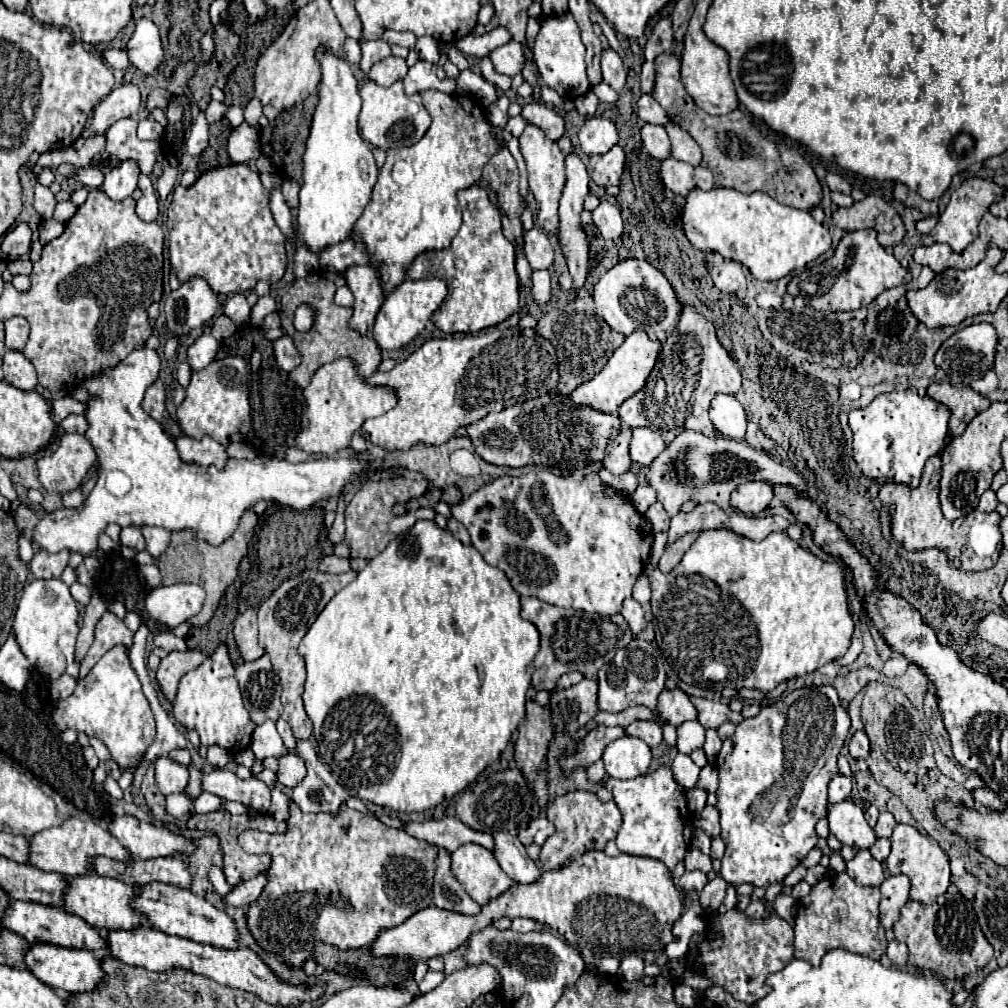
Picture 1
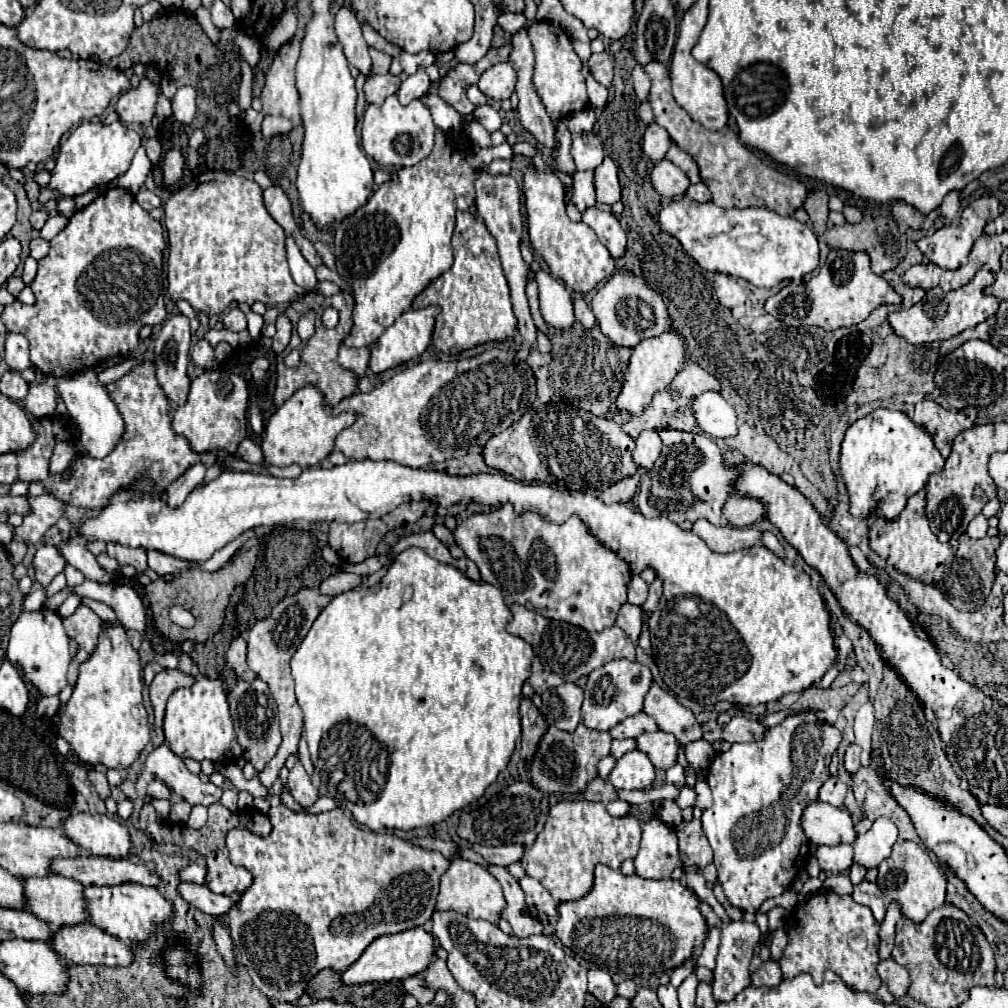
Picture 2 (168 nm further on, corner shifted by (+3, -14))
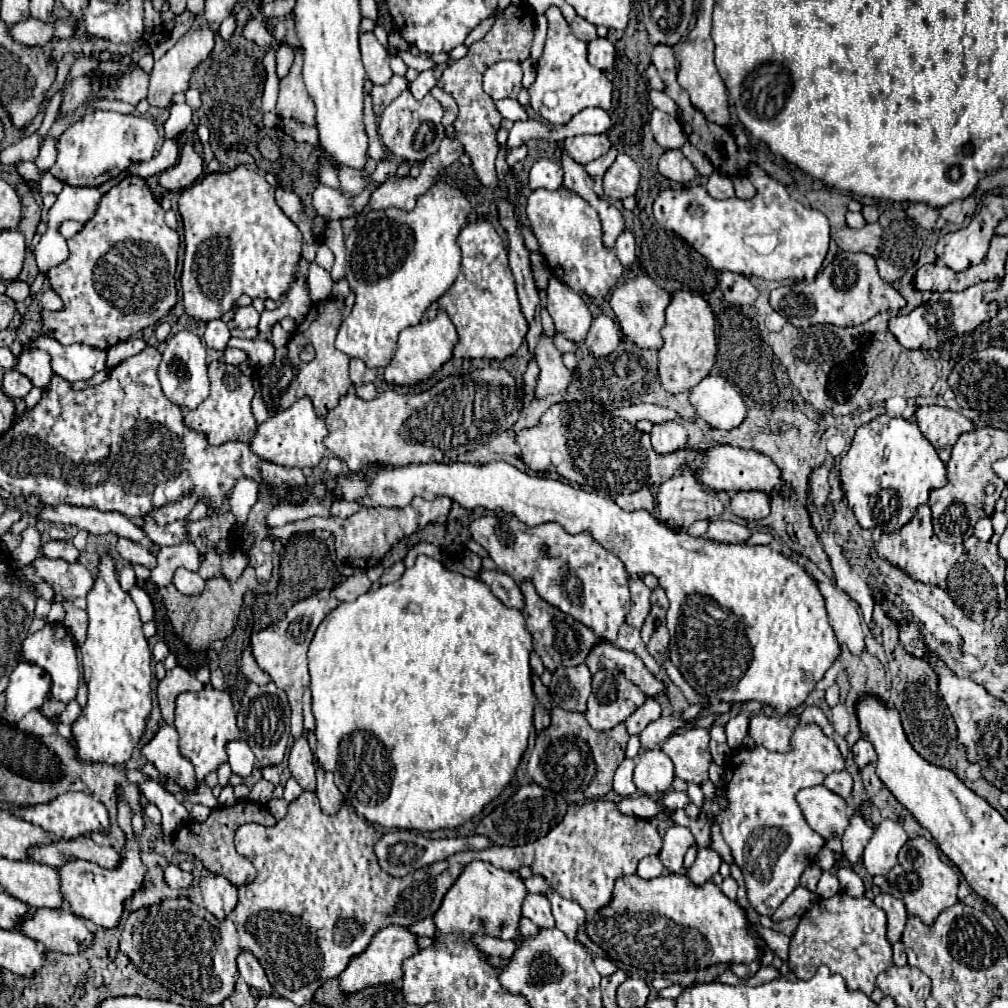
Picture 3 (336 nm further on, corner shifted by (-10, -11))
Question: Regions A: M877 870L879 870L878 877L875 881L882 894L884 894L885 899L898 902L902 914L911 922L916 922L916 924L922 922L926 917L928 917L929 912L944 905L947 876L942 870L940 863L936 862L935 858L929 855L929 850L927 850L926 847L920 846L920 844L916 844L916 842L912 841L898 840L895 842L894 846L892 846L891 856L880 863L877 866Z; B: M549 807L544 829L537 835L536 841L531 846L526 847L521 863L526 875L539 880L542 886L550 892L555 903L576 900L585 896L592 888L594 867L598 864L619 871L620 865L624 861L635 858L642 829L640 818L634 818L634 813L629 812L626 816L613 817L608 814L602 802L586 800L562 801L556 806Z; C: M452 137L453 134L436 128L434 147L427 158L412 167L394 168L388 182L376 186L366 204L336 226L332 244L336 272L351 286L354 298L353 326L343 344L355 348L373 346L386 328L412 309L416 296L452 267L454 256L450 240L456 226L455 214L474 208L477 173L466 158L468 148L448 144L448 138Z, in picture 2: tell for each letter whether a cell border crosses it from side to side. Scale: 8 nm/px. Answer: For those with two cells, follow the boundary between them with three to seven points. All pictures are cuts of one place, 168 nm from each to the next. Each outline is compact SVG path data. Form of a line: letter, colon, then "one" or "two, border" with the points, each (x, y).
A: one
B: one
C: one

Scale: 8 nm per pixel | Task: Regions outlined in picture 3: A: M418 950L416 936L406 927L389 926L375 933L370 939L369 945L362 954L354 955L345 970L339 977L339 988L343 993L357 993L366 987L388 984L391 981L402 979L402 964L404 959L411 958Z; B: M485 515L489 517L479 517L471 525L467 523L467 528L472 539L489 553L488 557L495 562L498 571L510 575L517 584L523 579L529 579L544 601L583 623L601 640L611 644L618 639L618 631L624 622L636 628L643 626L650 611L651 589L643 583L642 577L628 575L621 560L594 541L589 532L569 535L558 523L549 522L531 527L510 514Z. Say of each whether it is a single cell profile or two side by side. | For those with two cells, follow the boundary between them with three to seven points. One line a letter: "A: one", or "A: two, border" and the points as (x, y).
A: one
B: two, border (630, 576), (627, 580), (630, 607), (624, 615), (625, 621)

